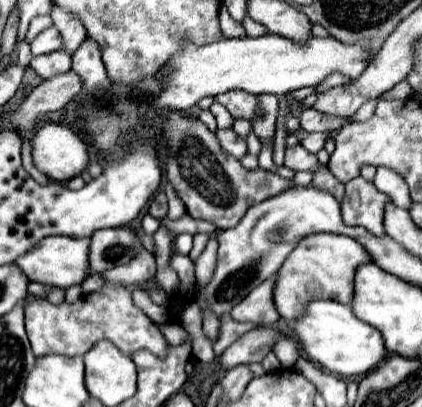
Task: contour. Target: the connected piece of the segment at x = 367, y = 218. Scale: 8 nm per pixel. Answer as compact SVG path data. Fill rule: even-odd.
M356 177L346 183L346 191L342 199L344 223L366 227L374 235L384 235L382 213L388 201L390 197L378 191L370 181Z

